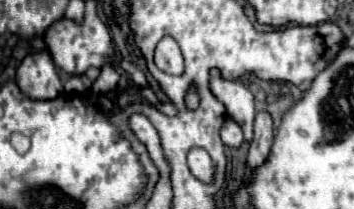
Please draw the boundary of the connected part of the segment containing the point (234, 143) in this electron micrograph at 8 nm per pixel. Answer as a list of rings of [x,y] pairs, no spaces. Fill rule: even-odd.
[[[227,119],[225,125],[221,127],[221,141],[223,141],[227,147],[239,147],[239,145],[243,143],[241,127],[239,127],[233,119]]]

